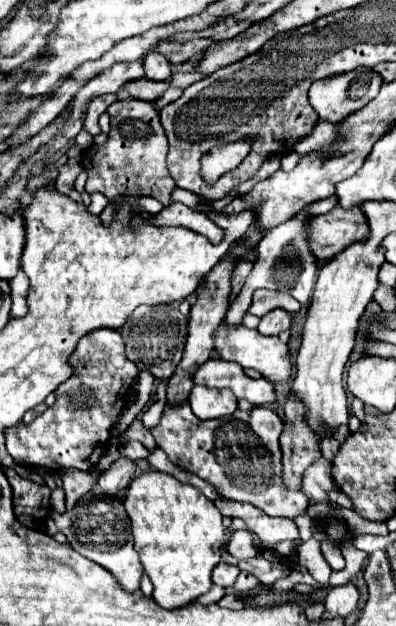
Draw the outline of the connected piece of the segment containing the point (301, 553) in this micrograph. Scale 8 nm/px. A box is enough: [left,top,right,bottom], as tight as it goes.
[298,538,332,586]

